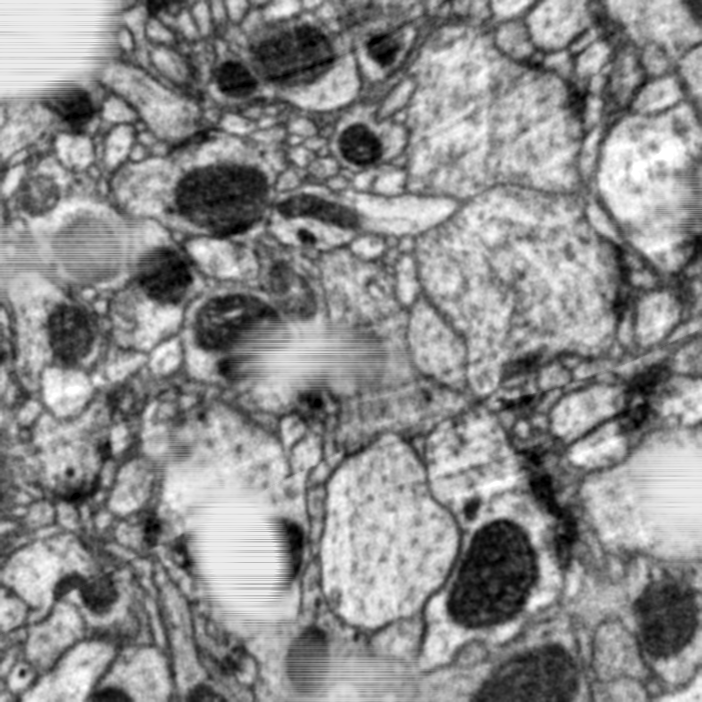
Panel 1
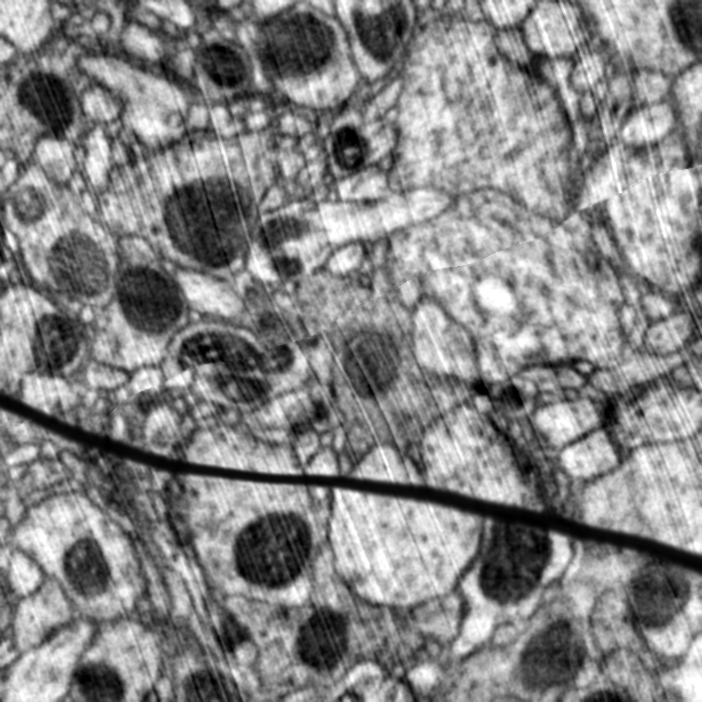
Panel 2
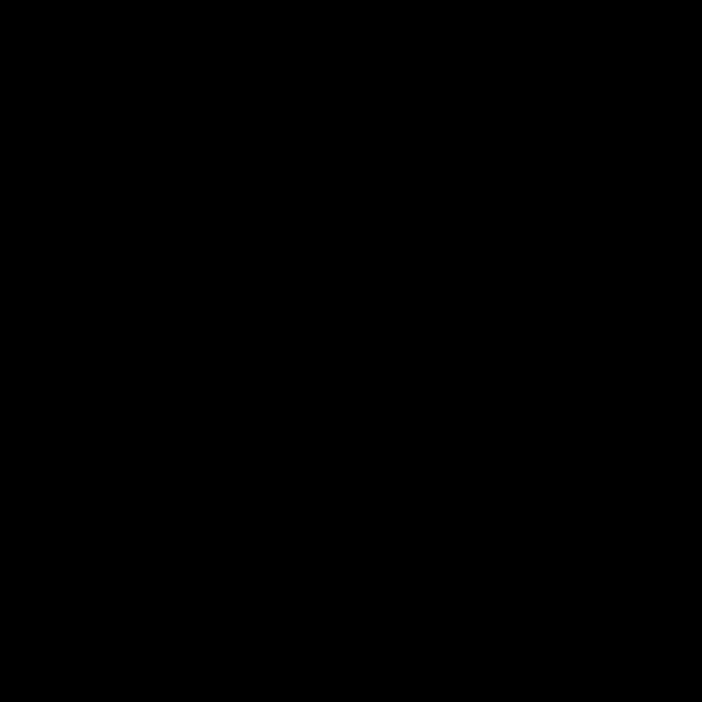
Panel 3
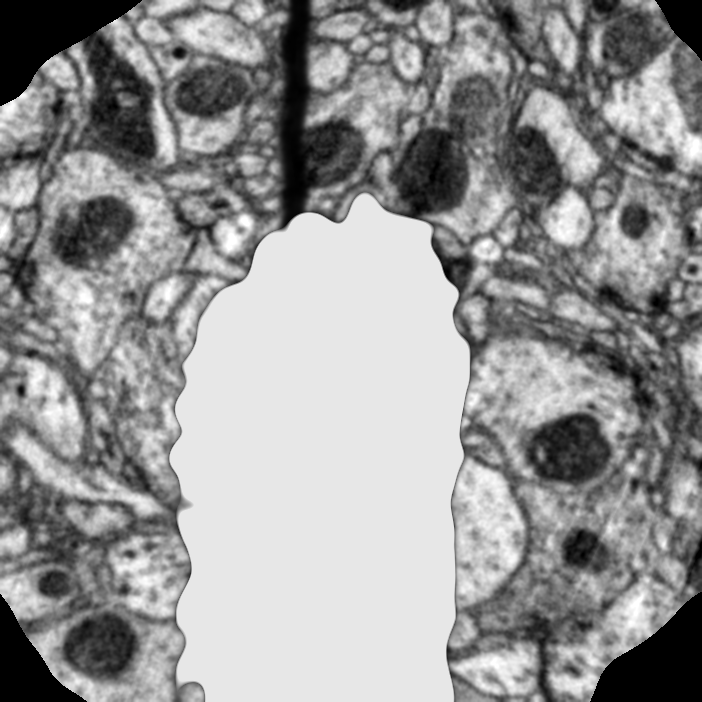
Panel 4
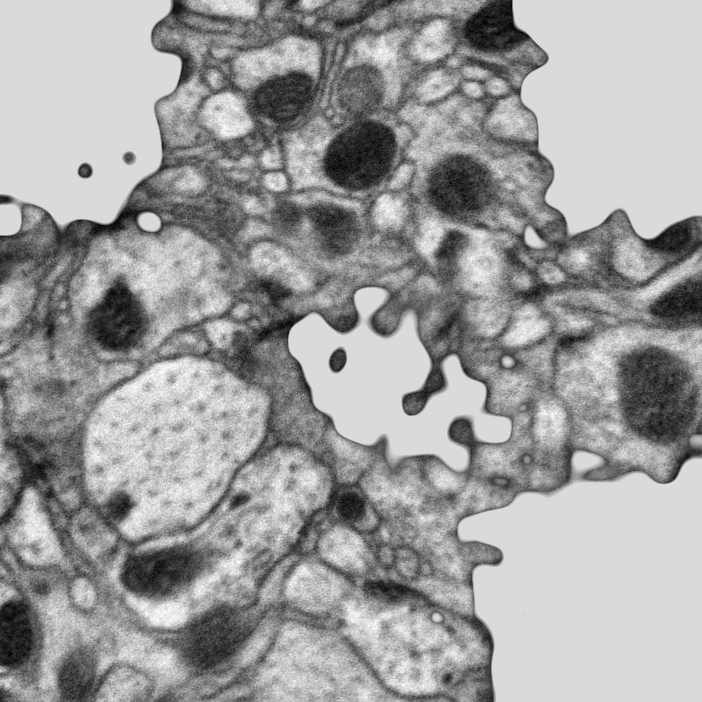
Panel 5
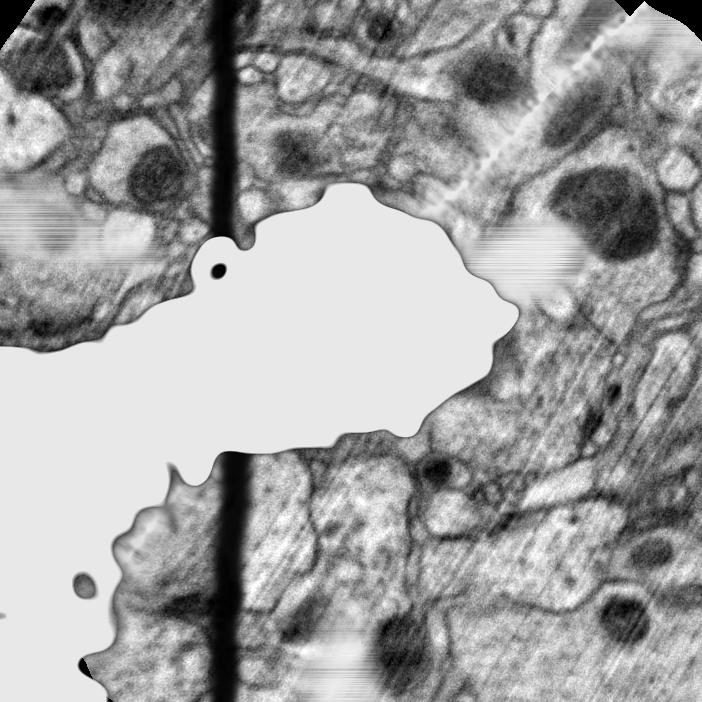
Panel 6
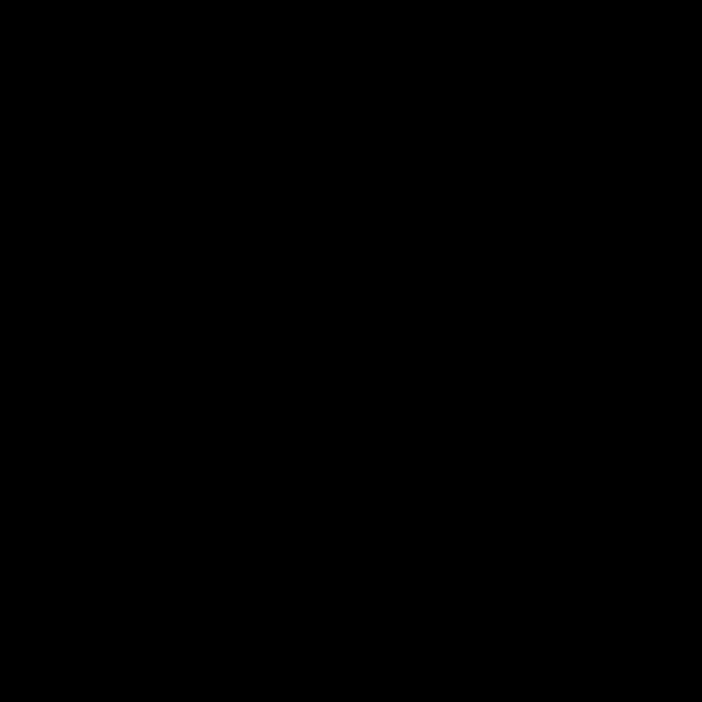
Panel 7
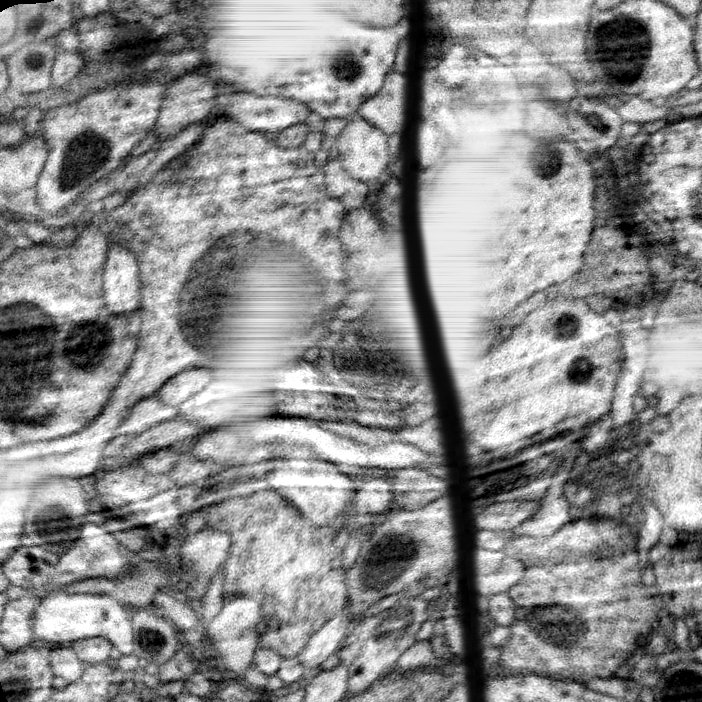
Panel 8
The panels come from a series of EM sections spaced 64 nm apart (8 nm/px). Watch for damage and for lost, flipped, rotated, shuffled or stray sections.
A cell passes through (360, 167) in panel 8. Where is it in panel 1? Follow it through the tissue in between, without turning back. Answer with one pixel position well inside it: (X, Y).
(575, 415)

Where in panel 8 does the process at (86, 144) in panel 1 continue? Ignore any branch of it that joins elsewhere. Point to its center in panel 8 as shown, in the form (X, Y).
(326, 690)

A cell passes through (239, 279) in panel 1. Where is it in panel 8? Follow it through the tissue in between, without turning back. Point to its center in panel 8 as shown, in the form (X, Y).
(375, 497)

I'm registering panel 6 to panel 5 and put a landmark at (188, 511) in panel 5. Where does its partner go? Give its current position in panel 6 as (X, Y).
(296, 560)

